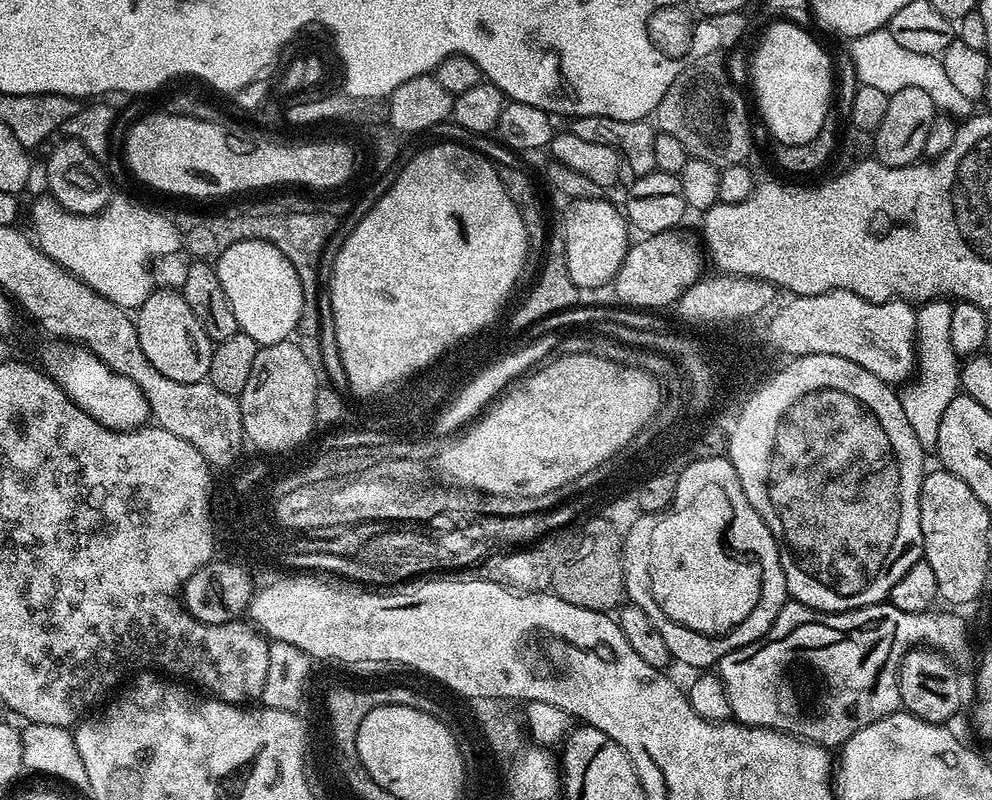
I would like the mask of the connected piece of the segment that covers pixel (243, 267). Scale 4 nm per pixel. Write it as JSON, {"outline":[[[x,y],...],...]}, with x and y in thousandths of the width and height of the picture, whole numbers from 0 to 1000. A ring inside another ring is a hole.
{"outline":[[[244,301],[232,308],[217,326],[220,353],[228,363],[241,414],[256,423],[259,433],[291,424],[304,393],[304,353],[284,315],[270,301]]]}

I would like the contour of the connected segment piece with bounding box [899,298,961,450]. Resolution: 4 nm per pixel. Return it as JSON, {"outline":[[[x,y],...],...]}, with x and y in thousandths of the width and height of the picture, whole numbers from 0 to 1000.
{"outline":[[[945,373],[930,376],[923,385],[923,453],[927,476],[924,480],[916,479],[910,486],[912,490],[906,491],[909,513],[913,513],[913,523],[921,538],[921,548],[925,548],[932,563],[943,561],[946,553],[946,533],[950,533],[950,518],[954,518],[954,508],[958,508],[969,484],[969,451],[958,428],[960,381],[959,374]]]}

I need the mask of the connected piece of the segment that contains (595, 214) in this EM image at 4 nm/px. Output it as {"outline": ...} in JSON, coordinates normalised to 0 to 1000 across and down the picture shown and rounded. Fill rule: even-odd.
{"outline":[[[578,249],[569,265],[567,294],[571,303],[571,338],[575,338],[579,358],[586,363],[616,356],[635,309],[635,285],[626,261],[609,249]]]}

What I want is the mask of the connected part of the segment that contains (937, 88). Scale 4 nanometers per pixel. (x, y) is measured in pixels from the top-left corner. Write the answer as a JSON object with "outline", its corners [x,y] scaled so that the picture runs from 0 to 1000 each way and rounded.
{"outline":[[[878,40],[862,46],[859,55],[859,85],[863,89],[864,101],[873,108],[881,108],[884,113],[901,116],[913,113],[913,108],[925,108],[925,113],[933,113],[949,141],[961,148],[975,148],[981,144],[981,126],[975,125],[958,103],[954,88],[950,83],[948,70],[921,68],[921,63],[913,63],[913,58],[905,58],[901,48],[894,40]]]}

